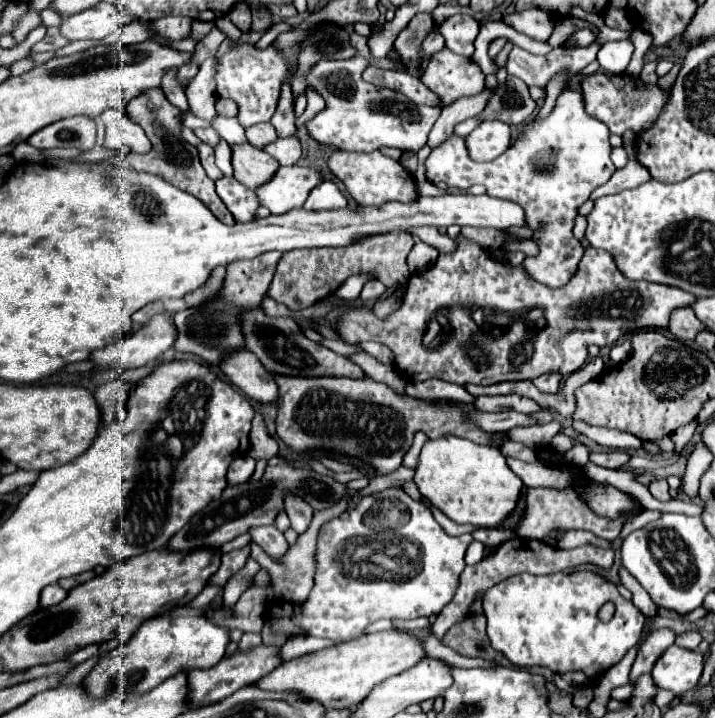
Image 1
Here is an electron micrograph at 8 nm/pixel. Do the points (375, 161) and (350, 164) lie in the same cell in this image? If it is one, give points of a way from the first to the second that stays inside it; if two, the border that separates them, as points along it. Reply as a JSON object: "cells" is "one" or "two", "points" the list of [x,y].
{"cells":"one","points":[[364,163]]}

